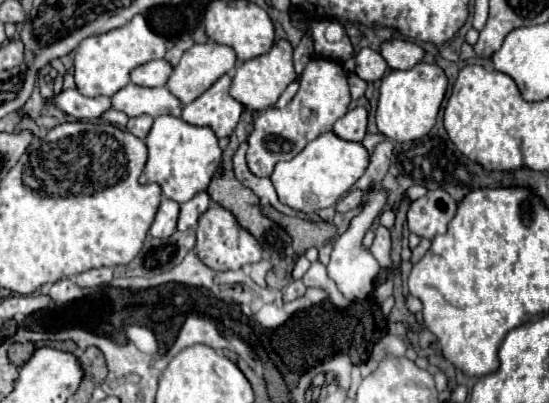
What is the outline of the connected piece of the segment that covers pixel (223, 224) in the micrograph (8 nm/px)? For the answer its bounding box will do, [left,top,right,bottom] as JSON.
[196,204,262,270]

